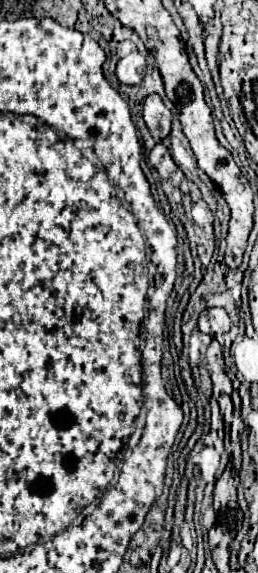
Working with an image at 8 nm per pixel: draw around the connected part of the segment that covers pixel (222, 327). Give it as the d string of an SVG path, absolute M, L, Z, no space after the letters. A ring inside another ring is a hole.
M209 308L199 316L199 330L209 336L221 336L231 330L233 322L223 308Z

